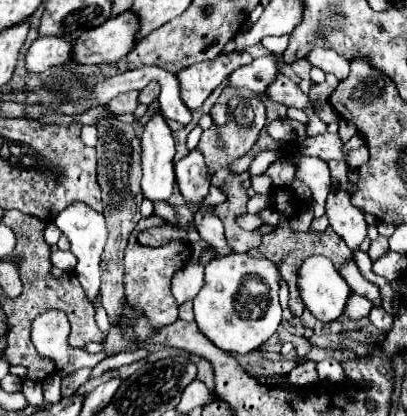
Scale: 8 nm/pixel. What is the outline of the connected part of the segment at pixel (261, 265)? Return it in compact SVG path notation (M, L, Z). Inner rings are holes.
M246 253L214 257L204 269L204 287L194 297L194 321L200 333L226 353L246 355L266 343L280 325L278 267L268 259L252 259Z

